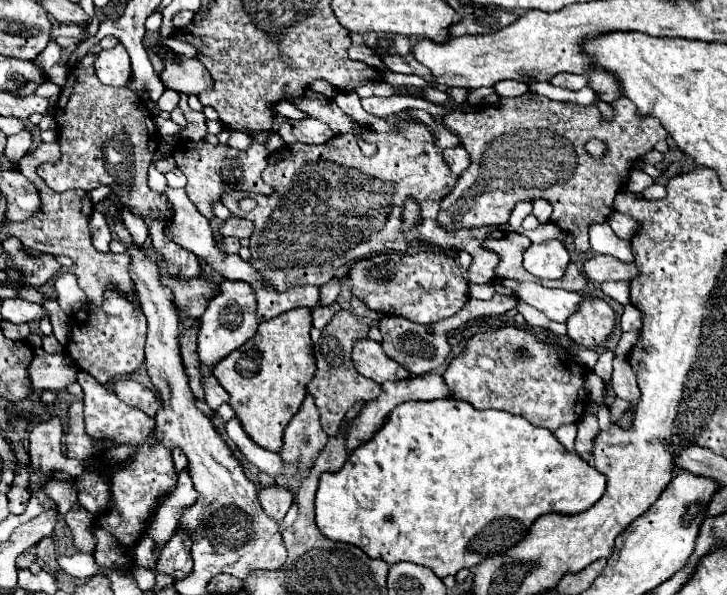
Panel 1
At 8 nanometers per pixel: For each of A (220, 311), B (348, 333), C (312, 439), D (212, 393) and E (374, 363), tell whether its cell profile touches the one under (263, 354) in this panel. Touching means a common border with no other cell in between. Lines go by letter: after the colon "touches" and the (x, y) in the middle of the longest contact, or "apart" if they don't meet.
A: touches (238, 346)
B: touches (314, 359)
C: touches (289, 422)
D: touches (221, 386)
E: apart

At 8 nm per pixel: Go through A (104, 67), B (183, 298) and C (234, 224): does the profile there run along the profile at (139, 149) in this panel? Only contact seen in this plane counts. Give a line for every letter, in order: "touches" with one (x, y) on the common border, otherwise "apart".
A: touches (100, 80)
B: touches (181, 278)
C: apart

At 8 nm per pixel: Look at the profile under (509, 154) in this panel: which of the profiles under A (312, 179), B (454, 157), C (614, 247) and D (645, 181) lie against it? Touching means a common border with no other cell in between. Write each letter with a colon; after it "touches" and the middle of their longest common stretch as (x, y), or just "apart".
A: touches (461, 227)
B: touches (469, 158)
C: touches (588, 232)
D: touches (628, 178)

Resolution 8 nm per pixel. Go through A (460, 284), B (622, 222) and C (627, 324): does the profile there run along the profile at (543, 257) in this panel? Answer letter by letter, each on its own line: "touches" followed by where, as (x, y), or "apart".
A: apart
B: apart
C: apart

